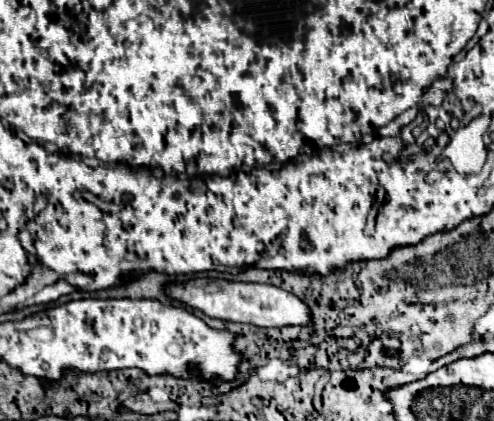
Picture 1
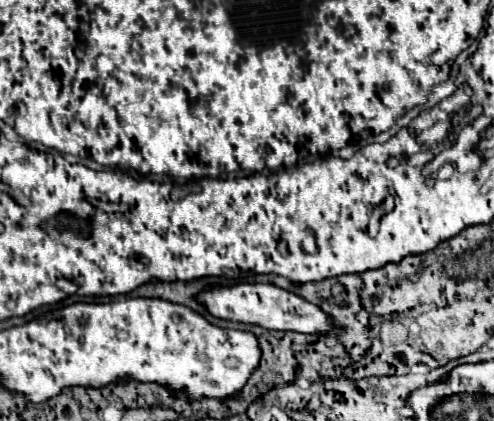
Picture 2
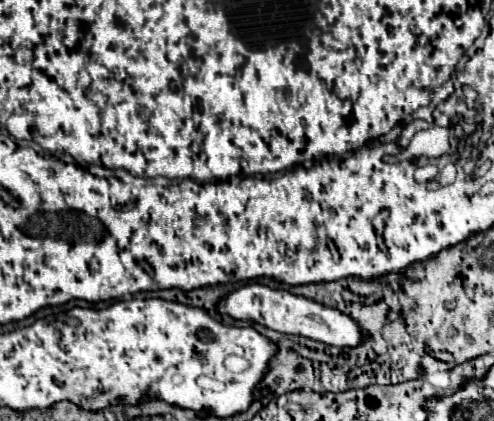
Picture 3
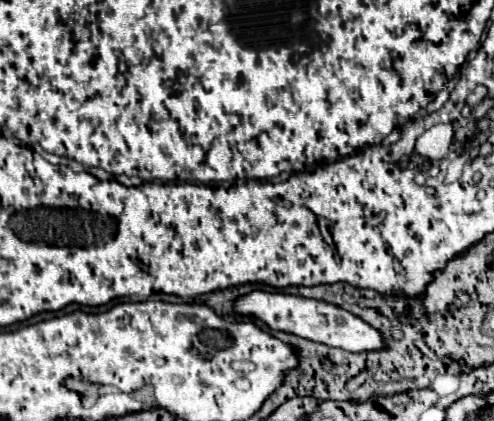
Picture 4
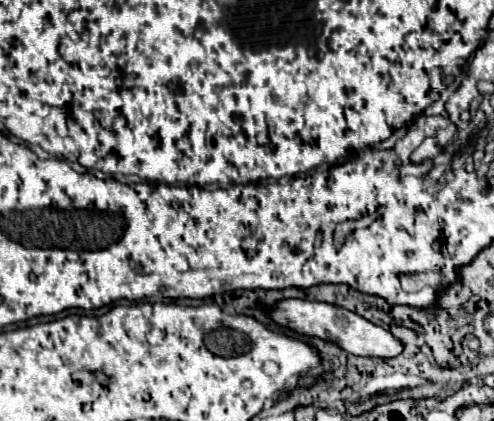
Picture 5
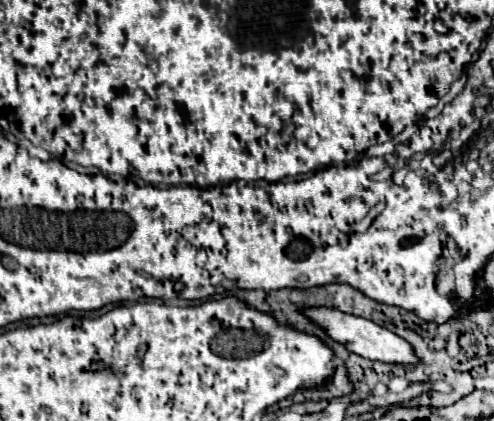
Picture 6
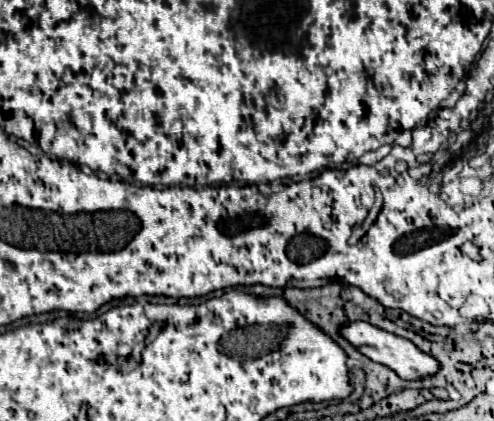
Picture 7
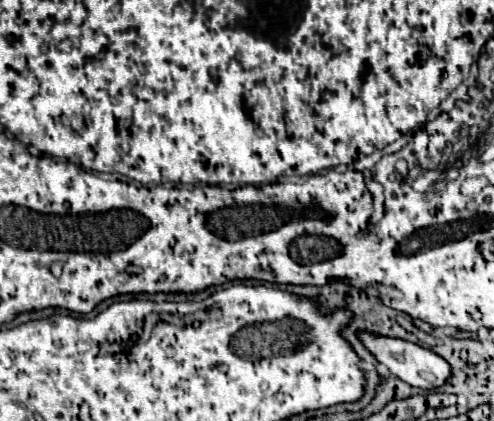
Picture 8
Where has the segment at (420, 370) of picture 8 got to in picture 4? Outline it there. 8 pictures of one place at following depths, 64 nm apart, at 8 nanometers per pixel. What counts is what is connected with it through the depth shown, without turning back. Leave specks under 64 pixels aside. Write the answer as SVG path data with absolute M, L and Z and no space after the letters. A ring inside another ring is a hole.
M256 290L252 294L238 298L234 304L234 310L238 314L260 318L272 330L290 332L290 334L296 334L314 342L322 342L326 346L336 346L348 352L376 352L376 350L386 348L384 338L376 328L366 324L362 318L350 314L348 310L328 304L328 302L310 300L302 296L292 296L292 294L268 294L268 292Z

